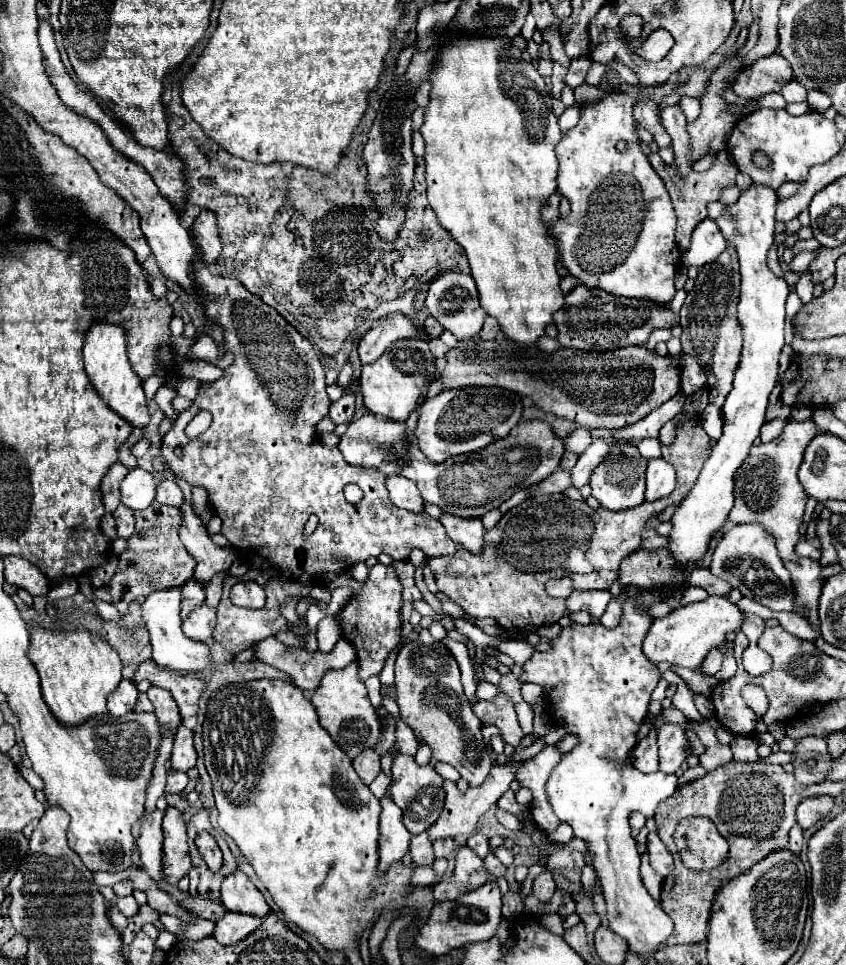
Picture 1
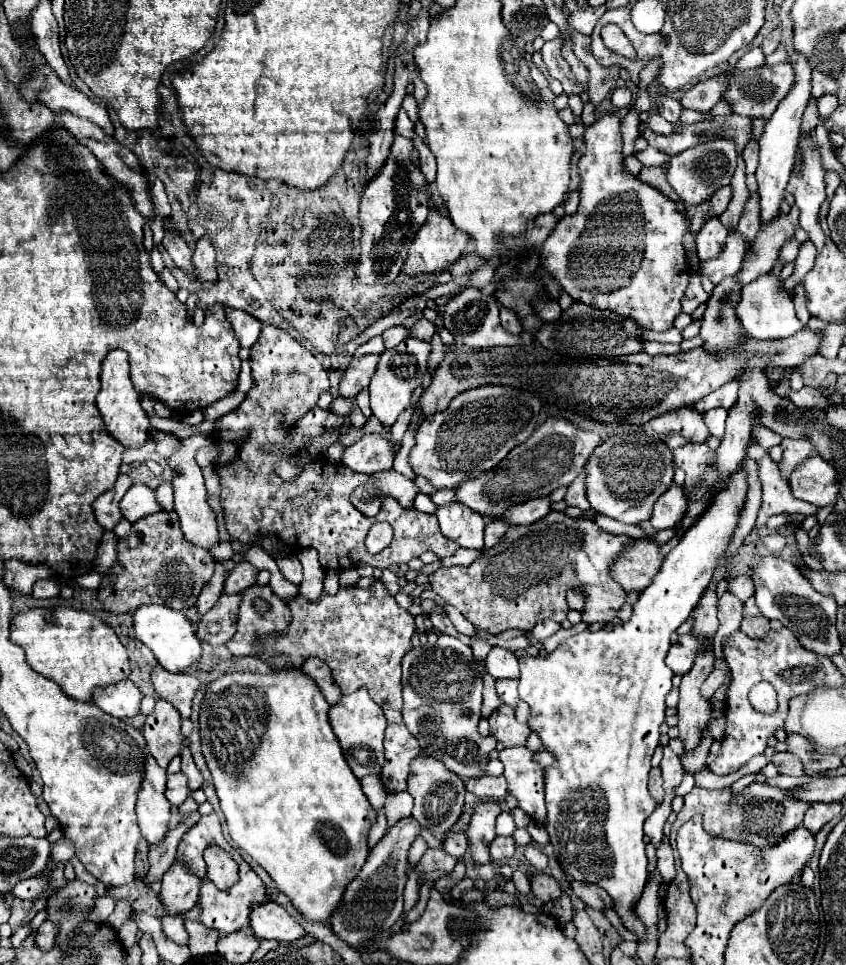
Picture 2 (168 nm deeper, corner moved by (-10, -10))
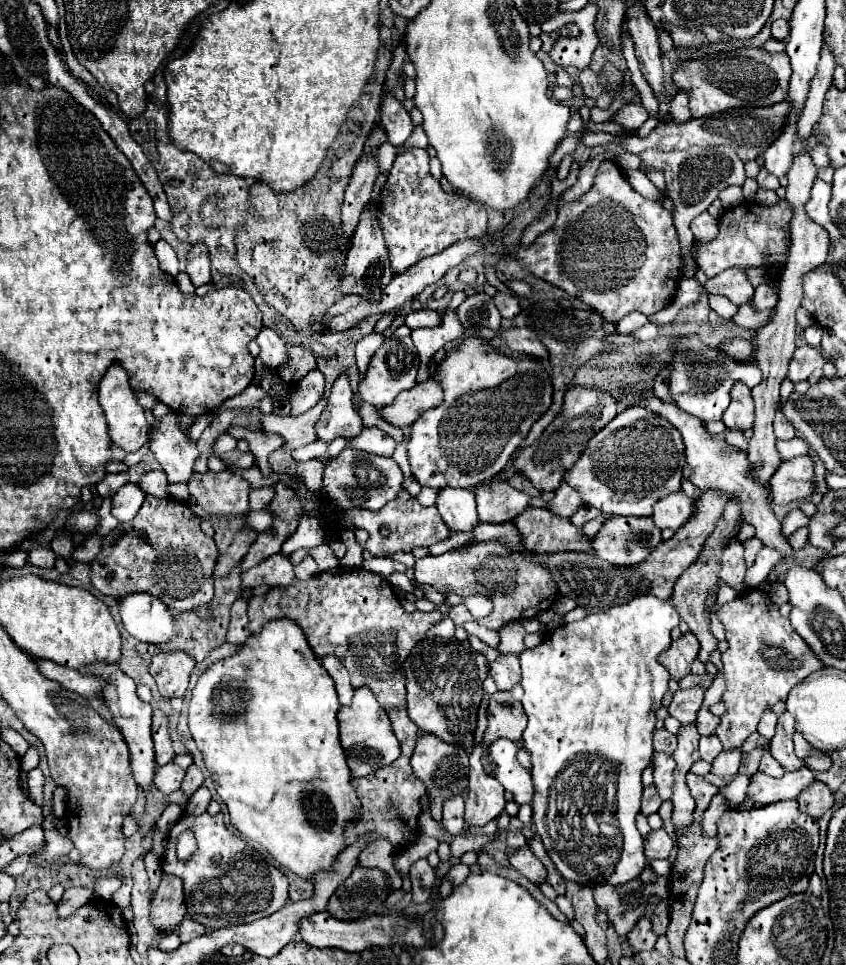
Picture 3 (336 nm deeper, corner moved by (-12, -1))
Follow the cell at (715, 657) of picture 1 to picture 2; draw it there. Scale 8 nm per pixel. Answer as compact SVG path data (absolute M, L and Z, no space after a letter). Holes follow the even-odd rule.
M717 659L715 661L715 669L713 669L713 673L707 677L707 681L703 683L703 687L701 687L701 693L707 697L707 699L711 699L713 697L713 693L725 683L725 667L727 667L727 663L723 661L723 659Z

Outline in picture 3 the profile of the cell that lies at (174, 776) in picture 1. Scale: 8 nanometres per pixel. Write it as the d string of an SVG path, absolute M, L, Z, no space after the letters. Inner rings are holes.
M169 762L167 766L159 768L159 774L155 776L155 786L163 792L163 794L171 794L173 790L181 788L181 782L185 778L185 770L179 768L177 764Z

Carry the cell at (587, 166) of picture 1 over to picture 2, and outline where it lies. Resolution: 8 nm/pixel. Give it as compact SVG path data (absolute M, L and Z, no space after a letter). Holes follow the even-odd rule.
M607 113L593 125L585 127L585 155L579 159L579 209L573 215L561 217L555 231L545 239L539 251L539 261L541 269L557 279L573 301L635 319L635 323L645 329L667 331L673 327L673 319L681 313L681 297L689 283L689 265L683 249L687 221L679 215L675 201L623 169L621 147L621 119L617 115Z

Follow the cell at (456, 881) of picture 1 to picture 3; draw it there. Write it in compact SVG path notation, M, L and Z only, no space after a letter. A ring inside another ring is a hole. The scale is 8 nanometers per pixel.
M477 744L469 756L469 794L465 798L467 826L485 826L505 808L505 790L497 782L497 778L485 774L481 764L481 752L483 746Z

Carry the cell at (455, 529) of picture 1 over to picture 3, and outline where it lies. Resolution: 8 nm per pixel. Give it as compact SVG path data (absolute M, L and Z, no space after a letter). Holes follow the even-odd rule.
M443 488L435 502L443 522L455 532L473 532L479 524L475 494L465 488Z

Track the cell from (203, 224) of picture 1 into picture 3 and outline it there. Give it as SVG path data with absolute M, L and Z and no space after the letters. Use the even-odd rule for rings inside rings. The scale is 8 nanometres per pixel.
M203 242L193 244L193 248L189 250L185 272L189 274L195 288L211 282L211 260L209 260L209 250Z

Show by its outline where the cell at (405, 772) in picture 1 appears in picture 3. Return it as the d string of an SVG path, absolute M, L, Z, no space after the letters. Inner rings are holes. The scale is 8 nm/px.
M421 734L417 738L415 752L411 756L411 768L413 774L425 784L427 796L429 796L429 810L435 820L441 820L441 808L443 802L453 798L453 796L465 796L469 786L467 786L467 760L469 754L459 750L457 746L447 746L445 742L439 742L433 734Z

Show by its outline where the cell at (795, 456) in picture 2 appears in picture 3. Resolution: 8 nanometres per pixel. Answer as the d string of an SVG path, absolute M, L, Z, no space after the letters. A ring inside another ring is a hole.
M779 412L775 414L773 428L775 428L775 436L781 438L781 440L791 440L791 438L795 438L795 428L793 428Z

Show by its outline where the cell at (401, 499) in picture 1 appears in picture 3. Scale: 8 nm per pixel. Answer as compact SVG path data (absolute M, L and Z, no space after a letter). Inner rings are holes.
M345 446L339 456L335 456L325 464L321 490L323 490L323 496L331 500L337 498L343 502L343 506L379 510L389 500L397 498L397 494L403 490L403 472L393 458L363 454L361 450L351 450L349 446ZM335 462L343 462L343 464L335 470Z

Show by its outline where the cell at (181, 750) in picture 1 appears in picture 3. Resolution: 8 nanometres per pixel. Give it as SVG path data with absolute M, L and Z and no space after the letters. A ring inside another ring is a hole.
M191 764L191 766L187 768L187 776L185 776L183 784L181 784L185 796L189 798L189 796L191 796L191 794L201 786L201 784L203 784L203 772L201 772L195 764Z

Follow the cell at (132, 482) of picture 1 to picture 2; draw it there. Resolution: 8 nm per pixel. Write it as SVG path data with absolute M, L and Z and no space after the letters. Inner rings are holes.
M141 483L131 485L131 489L119 501L119 509L121 509L121 515L125 519L129 519L129 523L135 523L137 519L141 519L141 517L145 517L149 513L161 511L161 507L155 501L153 489L145 487Z

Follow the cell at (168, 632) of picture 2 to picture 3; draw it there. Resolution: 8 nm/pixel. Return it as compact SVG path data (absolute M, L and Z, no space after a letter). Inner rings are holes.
M129 594L121 598L121 618L125 630L139 642L165 644L177 636L175 616L151 594Z

